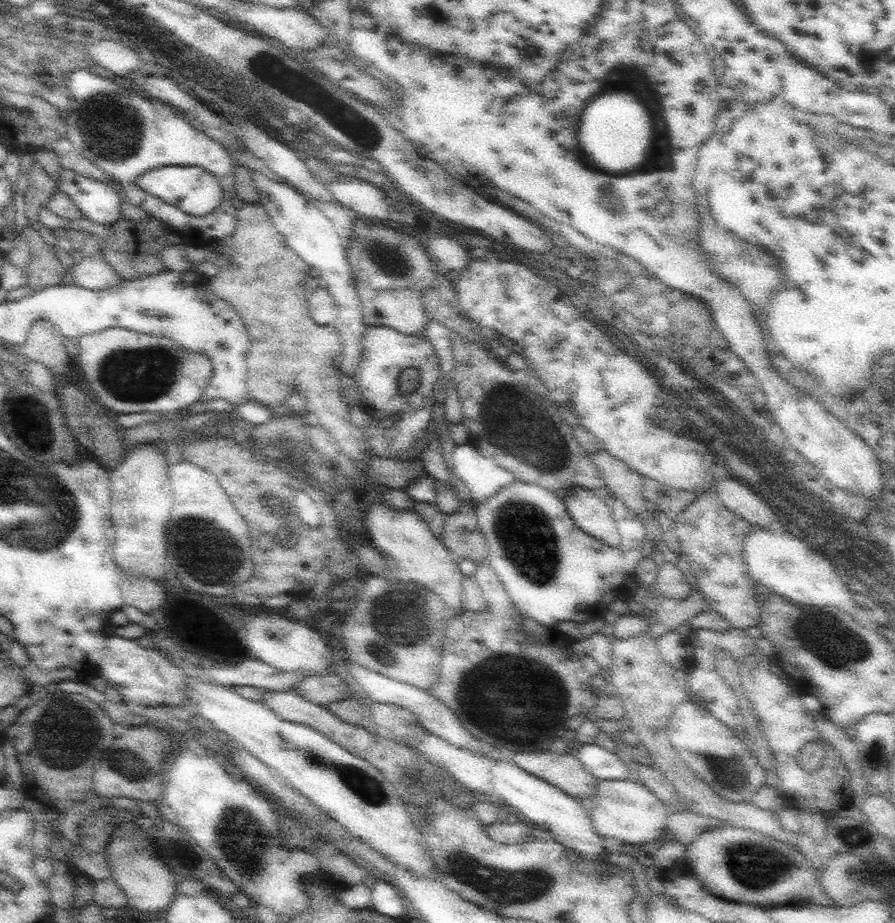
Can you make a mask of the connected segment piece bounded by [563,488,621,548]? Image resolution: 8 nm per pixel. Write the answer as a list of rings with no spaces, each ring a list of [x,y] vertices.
[[[573,488],[571,494],[565,494],[565,508],[567,514],[573,518],[577,528],[587,532],[589,536],[595,536],[597,540],[619,546],[619,530],[615,522],[613,506],[605,498],[595,498],[593,492],[583,488]]]

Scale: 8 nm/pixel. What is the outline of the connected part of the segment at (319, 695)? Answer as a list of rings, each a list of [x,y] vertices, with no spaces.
[[[325,674],[325,676],[311,676],[311,678],[303,678],[299,682],[297,688],[293,688],[293,692],[297,690],[297,694],[305,700],[311,700],[315,704],[321,706],[329,706],[331,702],[339,702],[349,698],[349,688],[347,684],[337,676],[337,674]]]

